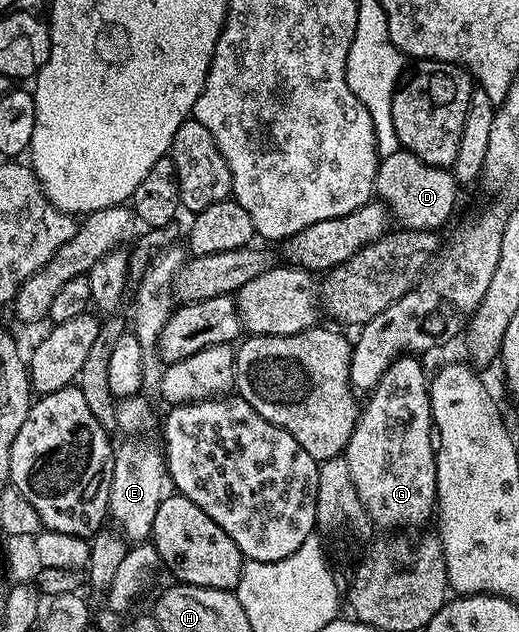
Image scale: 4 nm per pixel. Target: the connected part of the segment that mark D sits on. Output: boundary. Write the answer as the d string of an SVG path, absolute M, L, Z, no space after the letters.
M401 150L397 154L382 157L379 161L374 195L386 204L388 212L398 223L399 220L403 223L400 225L404 229L439 230L450 218L459 192L461 188L455 182L454 172L429 166L429 162L421 162L421 158L417 158L417 154L412 152Z

